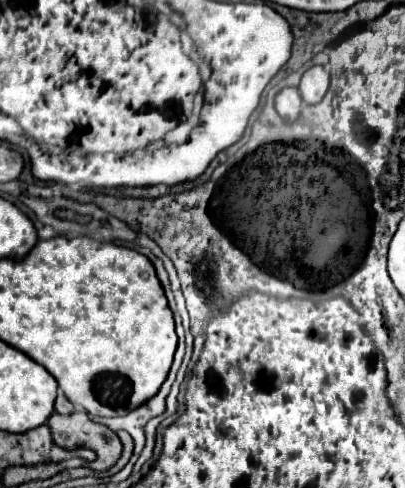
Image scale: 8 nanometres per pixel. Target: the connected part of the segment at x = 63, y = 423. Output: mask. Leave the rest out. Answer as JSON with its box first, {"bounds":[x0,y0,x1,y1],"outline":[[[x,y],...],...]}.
{"bounds":[47,412,121,472],"outline":[[[55,412],[47,424],[57,446],[91,448],[97,454],[97,460],[91,464],[91,468],[97,472],[111,468],[121,456],[121,440],[117,434],[103,424],[91,422],[85,412],[73,412],[69,416]]]}

